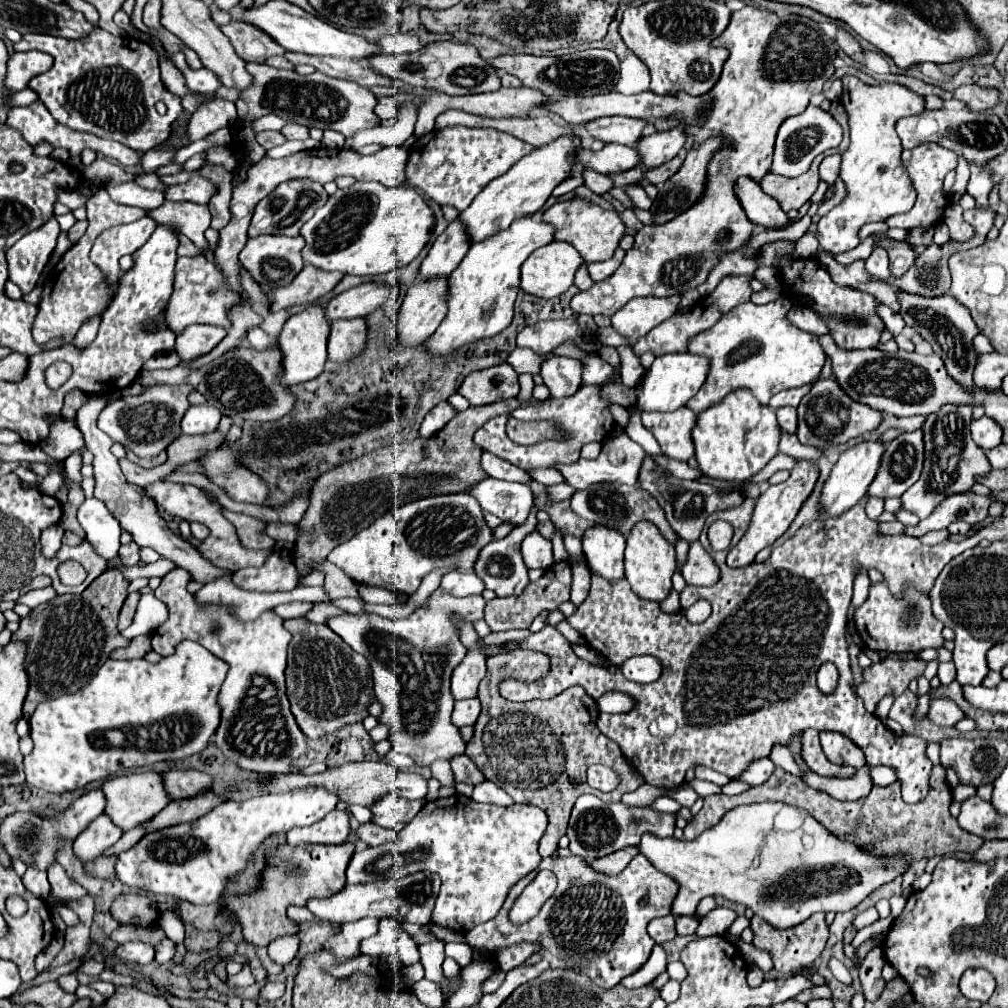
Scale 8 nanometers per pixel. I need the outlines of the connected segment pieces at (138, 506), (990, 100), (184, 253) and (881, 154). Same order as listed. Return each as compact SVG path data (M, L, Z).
M87 393L85 395L87 401L79 407L77 411L77 427L79 431L83 433L85 437L85 447L87 451L93 453L93 477L95 477L95 497L99 501L103 501L107 505L107 509L113 513L113 517L119 521L121 529L131 533L133 541L139 545L139 547L151 547L155 549L161 557L165 559L171 559L177 567L183 567L183 569L189 569L189 573L193 575L195 581L201 581L201 583L209 583L213 577L219 577L221 573L229 573L229 571L223 571L223 569L217 569L213 565L209 565L209 561L205 561L197 549L187 543L185 539L173 535L167 527L167 521L159 515L159 509L155 505L149 505L149 501L141 501L141 487L137 485L129 485L125 481L125 475L121 473L121 467L119 467L119 461L117 457L113 457L113 453L109 451L111 445L113 445L113 439L109 439L101 429L97 429L95 421L101 413L101 409L107 405L107 395L103 393Z
M965 85L953 91L953 99L963 101L971 111L985 111L997 105L999 93L995 89L985 89L979 85Z
M179 233L179 237L181 237L181 241L179 241L181 245L179 245L179 249L177 249L177 251L179 251L179 257L195 257L195 255L201 255L201 249L195 247L185 235Z
M847 75L841 81L841 103L849 115L851 145L843 153L841 163L841 179L847 187L847 195L817 223L819 245L829 253L855 249L861 243L859 229L865 223L885 221L891 215L907 213L913 207L917 193L909 175L905 173L905 167L901 165L901 141L895 133L895 121L905 115L917 115L925 109L923 97L915 95L903 85L865 85L853 75Z

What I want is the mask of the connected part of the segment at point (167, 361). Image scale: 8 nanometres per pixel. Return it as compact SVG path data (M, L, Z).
M169 351L169 353L163 353L163 355L155 355L151 357L143 369L171 369L171 367L177 367L181 363L179 355L175 351Z

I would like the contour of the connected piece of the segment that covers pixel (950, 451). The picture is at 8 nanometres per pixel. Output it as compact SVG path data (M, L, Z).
M955 409L953 413L933 413L927 417L923 425L925 433L925 467L921 479L911 485L903 495L901 503L907 511L915 513L919 519L925 519L933 513L933 509L949 495L949 493L963 493L975 485L977 475L985 475L991 471L989 459L985 451L971 439L969 433L971 425L971 409Z

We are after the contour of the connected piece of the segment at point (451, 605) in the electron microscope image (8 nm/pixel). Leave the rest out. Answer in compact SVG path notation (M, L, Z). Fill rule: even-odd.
M438 588L429 597L427 605L429 609L417 609L405 619L347 613L327 621L331 631L335 631L351 649L369 659L373 669L373 693L377 703L383 705L379 723L389 727L391 749L413 757L417 767L431 767L437 759L451 761L465 753L459 729L451 723L455 699L449 691L449 679L467 649L461 645L449 615L459 613L469 623L483 619L485 599L483 595L456 598Z

